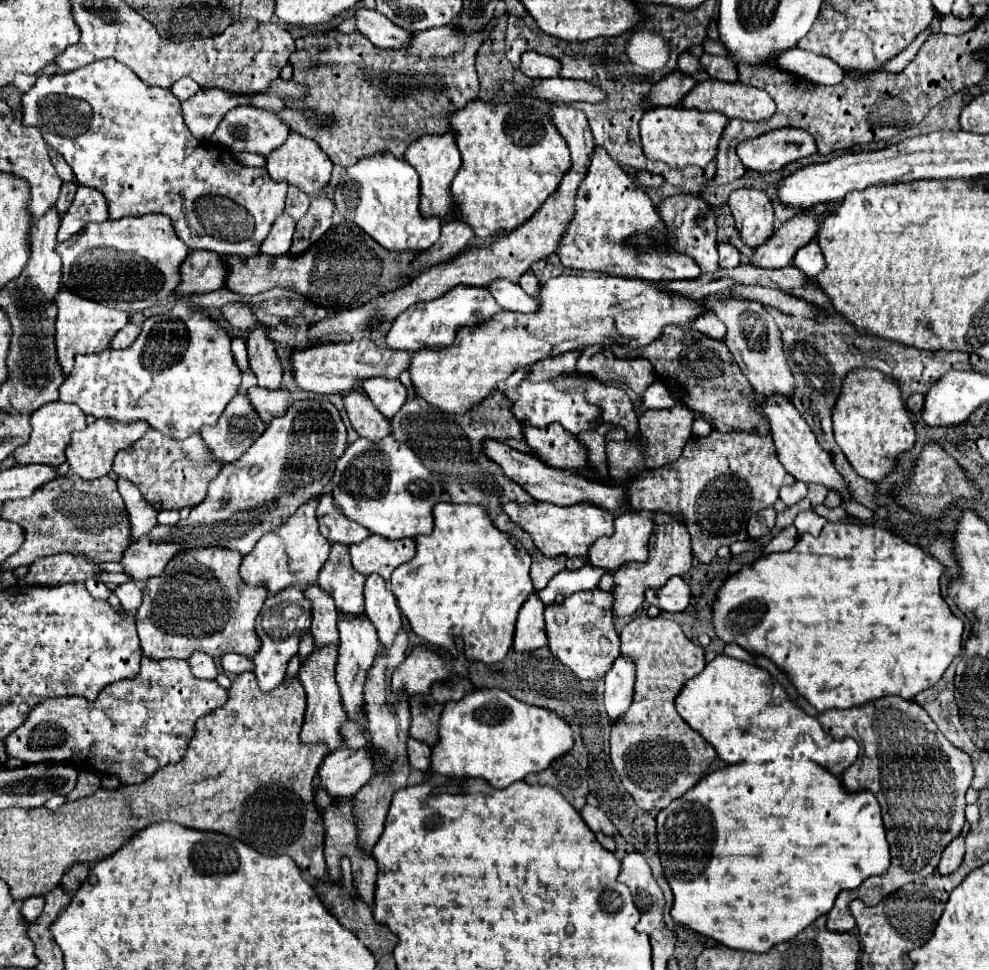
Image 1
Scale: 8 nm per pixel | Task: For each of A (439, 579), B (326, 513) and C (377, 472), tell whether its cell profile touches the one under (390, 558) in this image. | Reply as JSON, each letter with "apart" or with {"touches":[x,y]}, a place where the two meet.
{"A":{"touches":[407,561]},"B":{"touches":[360,540]},"C":{"touches":[390,538]}}

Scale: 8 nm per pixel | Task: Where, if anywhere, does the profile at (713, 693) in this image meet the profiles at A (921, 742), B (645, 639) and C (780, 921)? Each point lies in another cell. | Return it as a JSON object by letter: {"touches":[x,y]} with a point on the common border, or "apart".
{"A":{"touches":[840,739]},"B":{"touches":[685,720]},"C":{"touches":[806,757]}}

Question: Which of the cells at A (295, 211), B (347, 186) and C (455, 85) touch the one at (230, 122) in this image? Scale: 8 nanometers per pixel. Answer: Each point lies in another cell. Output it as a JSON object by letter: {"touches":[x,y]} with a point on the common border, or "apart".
{"A":"apart","B":"apart","C":{"touches":[283,122]}}

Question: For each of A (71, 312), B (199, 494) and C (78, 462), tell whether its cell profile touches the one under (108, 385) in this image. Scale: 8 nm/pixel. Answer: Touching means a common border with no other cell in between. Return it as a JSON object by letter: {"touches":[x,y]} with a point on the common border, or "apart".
{"A":{"touches":[85,353]},"B":{"touches":[171,435]},"C":{"touches":[125,423]}}

